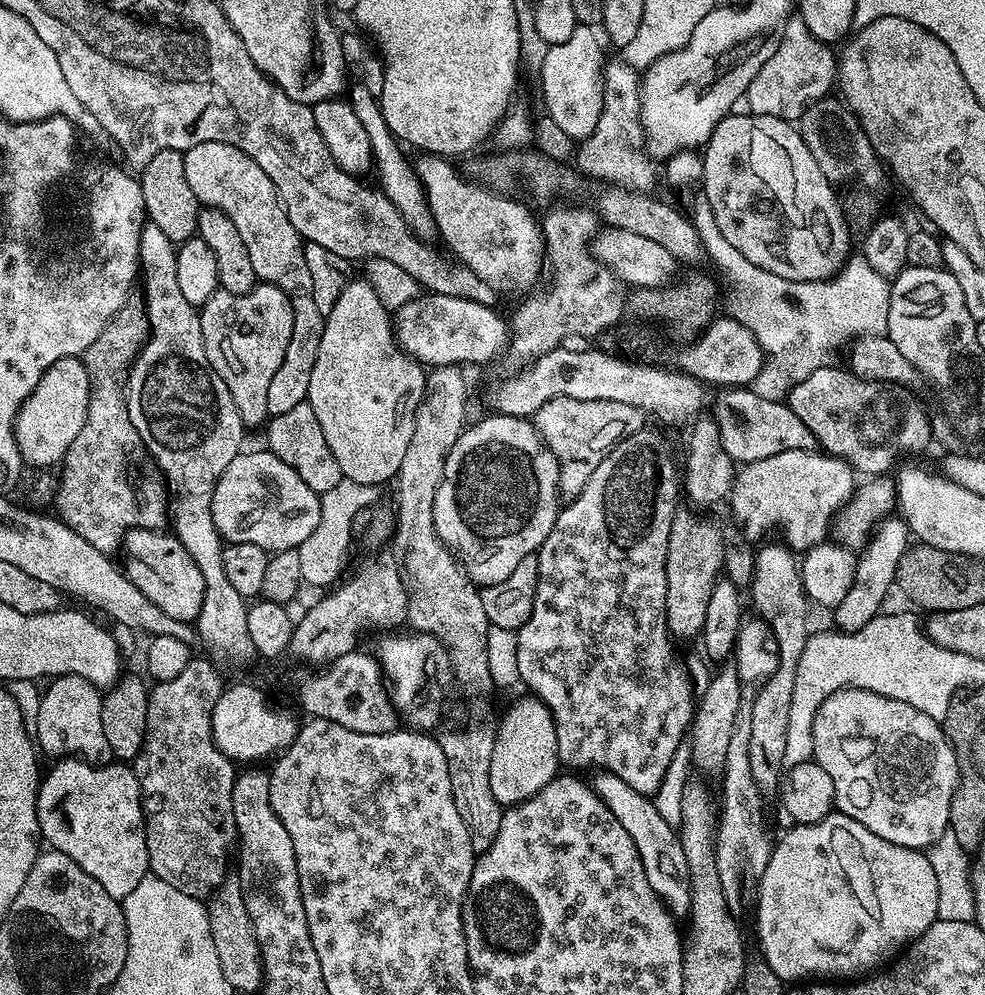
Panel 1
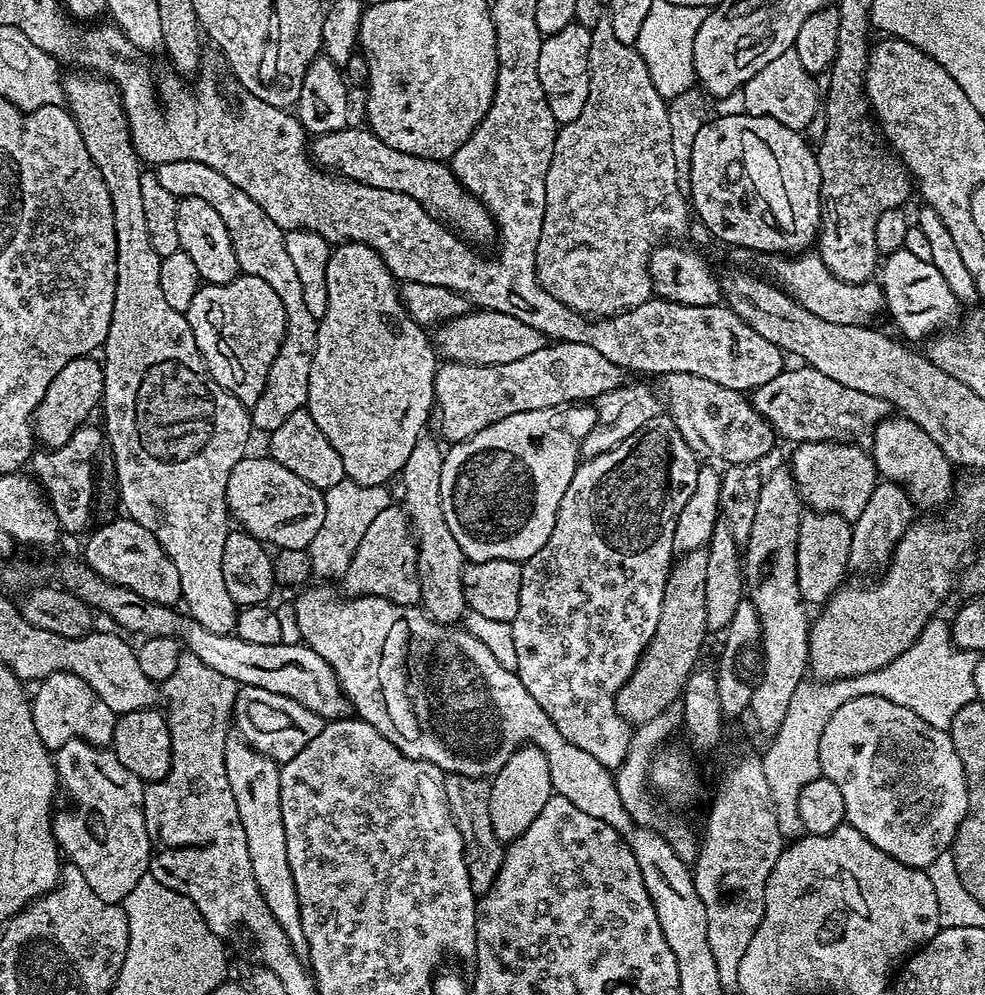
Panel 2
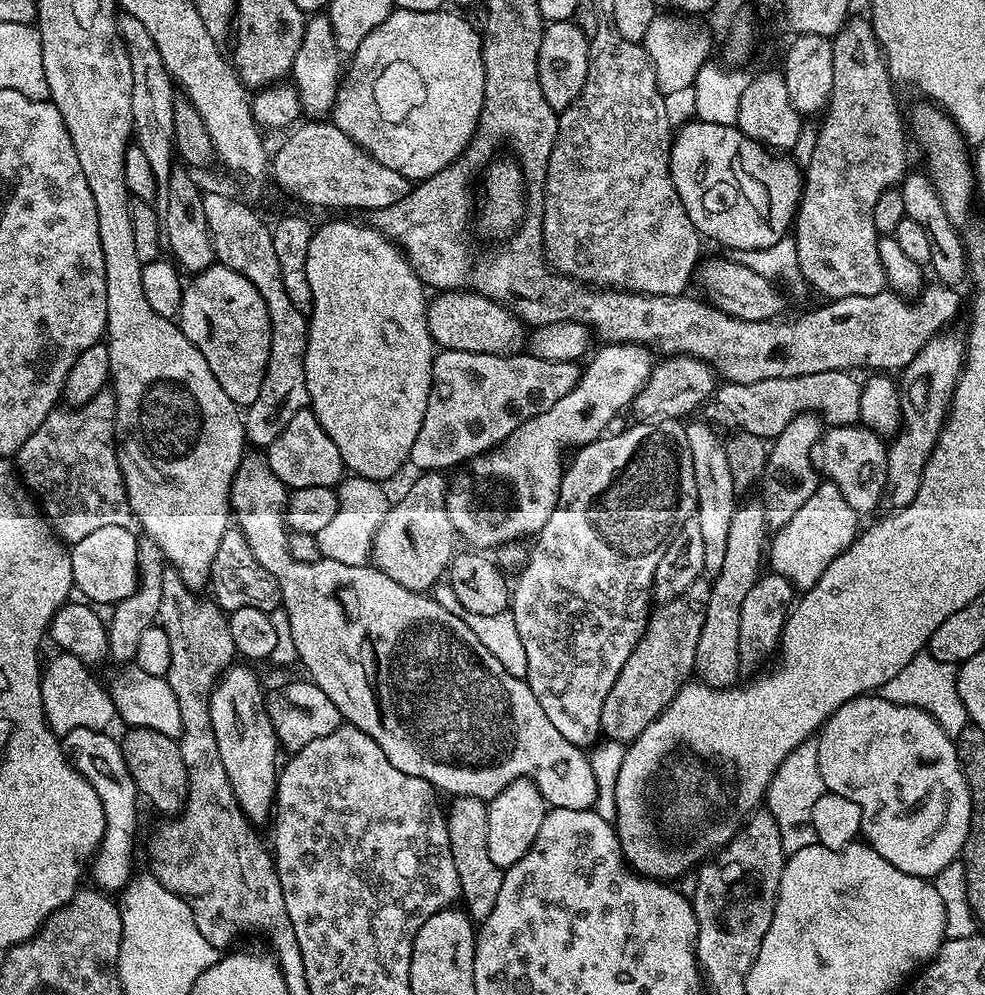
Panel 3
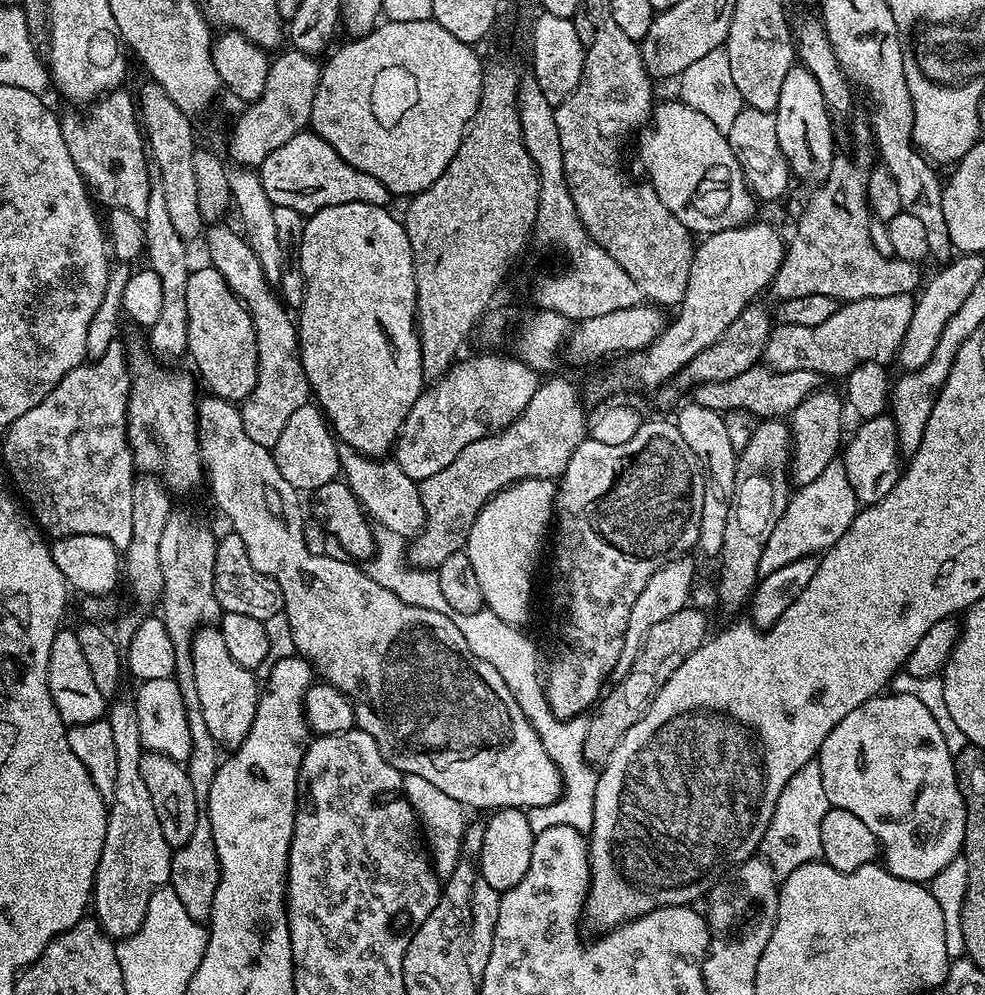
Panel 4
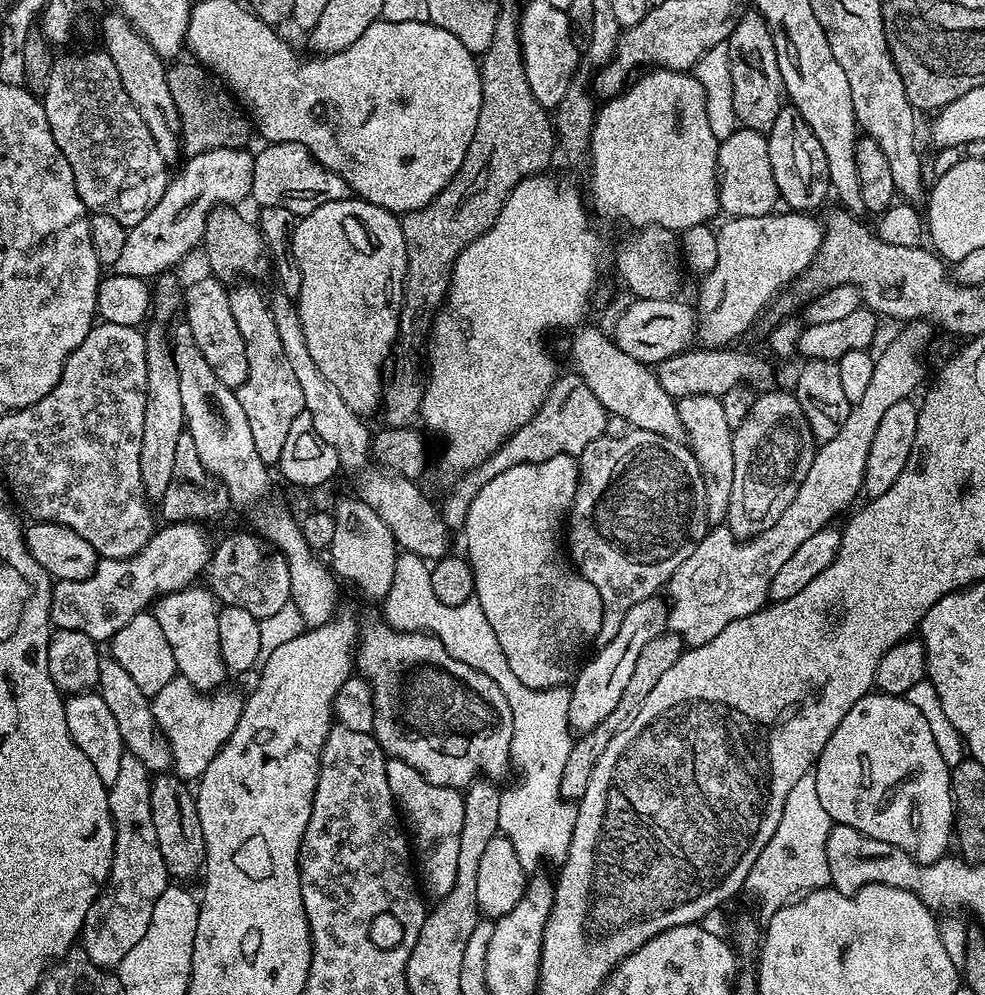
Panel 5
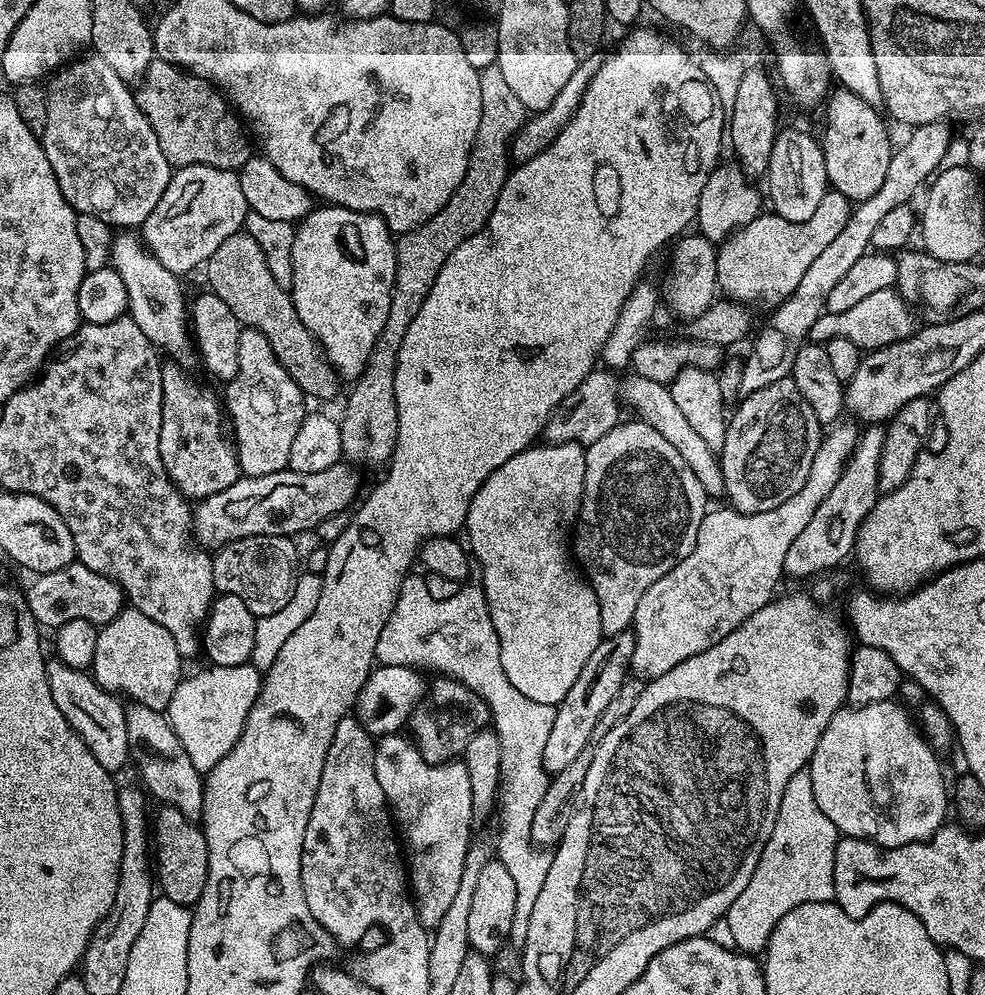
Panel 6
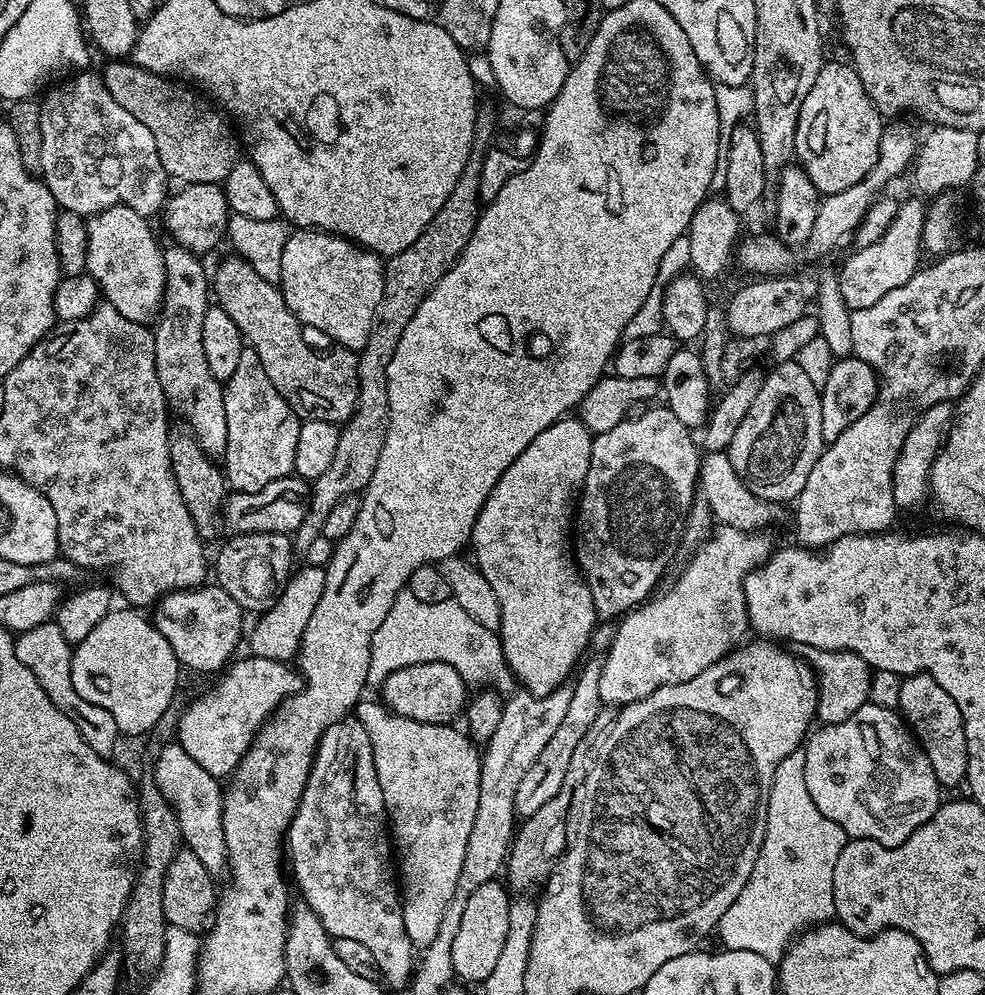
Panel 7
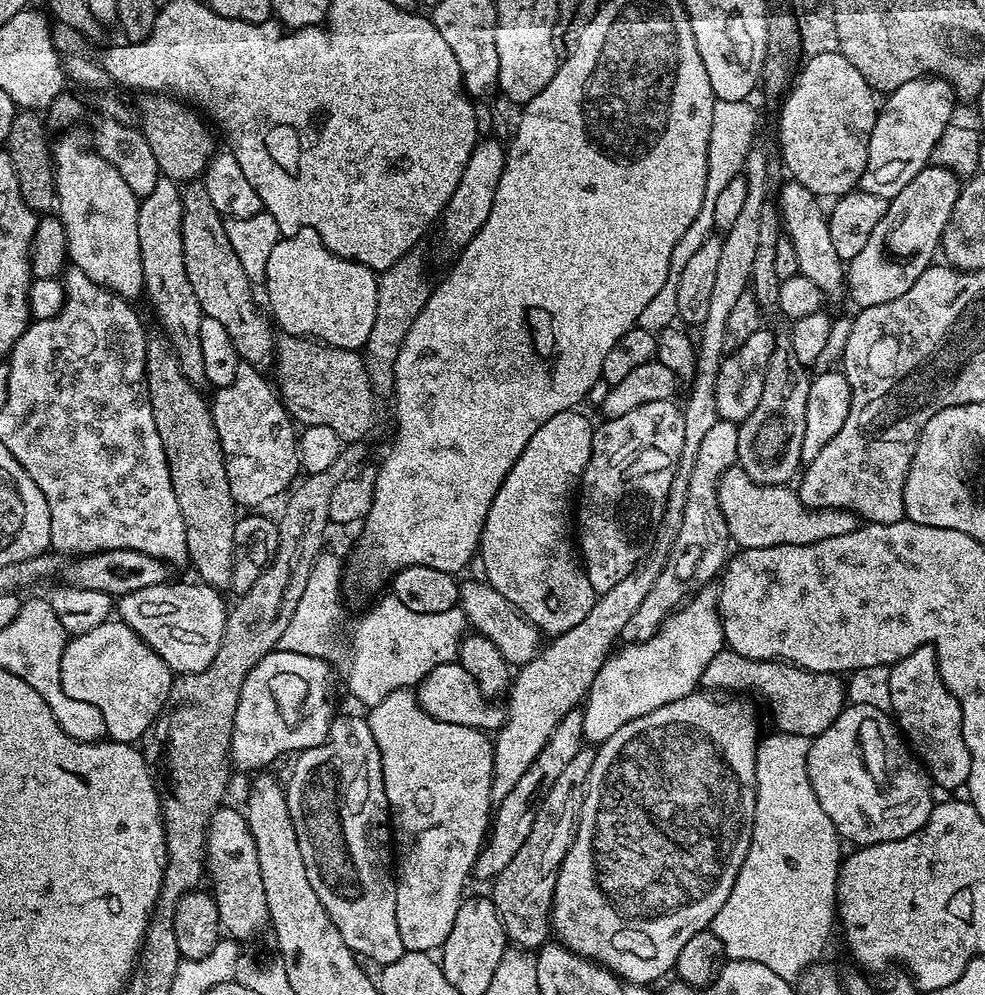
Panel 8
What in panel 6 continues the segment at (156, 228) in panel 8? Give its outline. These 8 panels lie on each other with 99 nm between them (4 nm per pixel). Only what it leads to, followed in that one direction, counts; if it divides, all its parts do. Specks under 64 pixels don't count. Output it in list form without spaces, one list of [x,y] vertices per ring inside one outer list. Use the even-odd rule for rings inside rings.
[[[177,362],[161,363],[162,370],[162,426],[158,434],[158,450],[162,454],[162,466],[168,471],[172,485],[189,502],[199,502],[210,494],[218,494],[222,490],[234,486],[234,482],[242,479],[240,463],[236,451],[226,435],[226,428],[220,425],[222,420],[221,401],[206,388],[203,388],[185,365]]]

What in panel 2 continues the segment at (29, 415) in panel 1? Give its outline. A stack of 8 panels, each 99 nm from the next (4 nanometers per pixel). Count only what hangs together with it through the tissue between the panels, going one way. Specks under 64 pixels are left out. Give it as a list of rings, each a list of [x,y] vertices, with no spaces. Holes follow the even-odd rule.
[[[80,357],[68,362],[58,372],[54,381],[50,382],[45,397],[39,403],[34,417],[34,434],[37,441],[41,441],[41,445],[47,448],[65,445],[77,429],[91,417],[89,415],[94,408],[97,409],[103,401],[104,386],[103,365],[95,357]]]

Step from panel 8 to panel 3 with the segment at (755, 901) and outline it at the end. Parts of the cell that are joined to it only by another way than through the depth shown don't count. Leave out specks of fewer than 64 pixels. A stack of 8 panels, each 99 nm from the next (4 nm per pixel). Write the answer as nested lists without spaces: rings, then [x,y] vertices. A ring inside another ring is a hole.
[[[811,739],[805,744],[799,744],[782,762],[782,766],[778,766],[774,778],[770,778],[766,810],[778,826],[785,853],[791,854],[817,843],[812,821],[814,802],[818,802],[818,798],[822,798],[825,791],[822,774],[818,770],[816,740]]]

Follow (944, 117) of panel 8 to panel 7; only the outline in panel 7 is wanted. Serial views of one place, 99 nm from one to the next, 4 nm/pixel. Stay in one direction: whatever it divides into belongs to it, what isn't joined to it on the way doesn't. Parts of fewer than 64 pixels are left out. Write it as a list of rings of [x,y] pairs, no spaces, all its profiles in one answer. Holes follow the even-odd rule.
[[[892,122],[885,127],[881,134],[881,149],[878,150],[878,160],[874,164],[874,170],[858,182],[858,186],[850,186],[850,190],[839,192],[833,196],[824,196],[820,201],[818,218],[814,218],[814,230],[810,234],[806,248],[816,256],[824,256],[832,252],[844,239],[855,233],[856,227],[862,222],[862,218],[868,212],[868,208],[881,195],[880,192],[895,176],[900,176],[904,171],[909,171],[910,165],[915,161],[918,151],[918,136],[912,133],[912,128],[904,122]]]

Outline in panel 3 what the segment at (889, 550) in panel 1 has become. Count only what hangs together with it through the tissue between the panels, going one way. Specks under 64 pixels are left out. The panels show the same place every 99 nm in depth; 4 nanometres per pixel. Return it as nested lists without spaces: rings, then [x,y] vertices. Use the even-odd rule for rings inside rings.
[[[941,330],[933,335],[914,360],[899,373],[900,431],[891,437],[887,445],[886,486],[882,501],[885,509],[899,510],[914,502],[914,494],[918,494],[918,486],[922,486],[928,456],[944,428],[966,355],[965,339],[961,333],[959,336],[952,331]]]

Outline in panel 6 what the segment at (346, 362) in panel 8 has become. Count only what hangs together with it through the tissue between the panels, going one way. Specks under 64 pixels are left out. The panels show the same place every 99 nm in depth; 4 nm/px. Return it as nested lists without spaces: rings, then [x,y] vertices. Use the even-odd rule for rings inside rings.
[[[239,231],[208,259],[206,265],[207,287],[238,318],[241,325],[246,328],[258,330],[266,336],[266,342],[270,342],[270,350],[274,350],[274,358],[282,362],[286,374],[294,378],[294,382],[300,387],[300,391],[305,397],[316,400],[332,400],[336,396],[336,391],[342,385],[341,377],[335,368],[329,364],[328,359],[324,357],[324,351],[321,350],[316,339],[302,326],[302,318],[294,310],[289,289],[278,286],[274,282],[274,274],[270,274],[270,266],[266,266],[266,254],[262,254],[262,246],[254,242],[254,238],[246,231]]]

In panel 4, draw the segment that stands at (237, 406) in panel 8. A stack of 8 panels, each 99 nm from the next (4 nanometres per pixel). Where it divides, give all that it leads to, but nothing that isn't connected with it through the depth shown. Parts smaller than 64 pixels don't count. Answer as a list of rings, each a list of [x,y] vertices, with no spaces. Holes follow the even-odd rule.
[[[224,222],[213,223],[207,229],[211,267],[222,274],[232,293],[244,303],[254,322],[254,338],[258,342],[258,382],[254,390],[239,405],[242,426],[258,446],[273,448],[282,435],[286,422],[302,405],[309,403],[310,389],[306,370],[300,361],[300,334],[293,313],[274,291],[274,285],[262,274],[262,265],[239,231],[227,228]]]

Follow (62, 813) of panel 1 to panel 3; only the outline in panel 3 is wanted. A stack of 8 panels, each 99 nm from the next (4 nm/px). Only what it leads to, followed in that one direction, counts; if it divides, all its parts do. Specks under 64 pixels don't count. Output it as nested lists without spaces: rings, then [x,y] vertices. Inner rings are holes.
[[[79,728],[63,733],[62,743],[64,755],[79,770],[82,778],[86,778],[86,782],[90,782],[90,786],[94,786],[98,798],[102,798],[102,810],[105,818],[104,837],[99,848],[96,849],[95,856],[90,861],[90,880],[91,876],[93,880],[91,883],[105,893],[116,894],[116,891],[119,893],[128,886],[134,874],[132,873],[132,847],[136,844],[136,800],[138,801],[138,793],[134,778],[130,778],[130,770],[126,770],[126,762],[120,749],[119,739],[115,735],[113,737],[107,736],[108,734],[104,730]]]

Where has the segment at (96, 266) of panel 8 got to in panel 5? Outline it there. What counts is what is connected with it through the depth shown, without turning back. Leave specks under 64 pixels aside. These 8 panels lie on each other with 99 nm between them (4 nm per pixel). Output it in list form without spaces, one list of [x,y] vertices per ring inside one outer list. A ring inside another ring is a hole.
[[[180,322],[176,329],[173,327],[170,339],[174,366],[178,366],[178,388],[182,390],[184,427],[190,438],[194,438],[198,458],[202,458],[202,464],[209,474],[217,476],[224,483],[233,505],[258,503],[260,496],[268,492],[270,468],[262,462],[262,458],[258,458],[242,402],[238,402],[233,388],[218,382],[206,358],[202,358],[202,350],[198,350],[187,322]]]

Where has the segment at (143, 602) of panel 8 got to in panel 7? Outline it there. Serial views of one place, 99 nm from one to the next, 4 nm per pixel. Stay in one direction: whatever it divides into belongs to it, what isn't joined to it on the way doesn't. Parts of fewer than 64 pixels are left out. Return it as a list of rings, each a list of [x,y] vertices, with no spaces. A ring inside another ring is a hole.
[[[219,586],[208,587],[170,592],[157,600],[154,605],[154,623],[162,638],[170,642],[174,654],[185,669],[219,673],[237,655],[236,647],[240,644],[240,631],[244,628],[246,613],[238,606],[238,602],[234,602],[234,598],[230,598],[230,594],[226,594],[226,590]]]

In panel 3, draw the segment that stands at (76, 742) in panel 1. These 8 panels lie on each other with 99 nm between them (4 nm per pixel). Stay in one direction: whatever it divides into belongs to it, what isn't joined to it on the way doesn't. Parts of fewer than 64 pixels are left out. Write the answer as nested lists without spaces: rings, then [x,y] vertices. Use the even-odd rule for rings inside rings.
[[[60,652],[52,661],[45,663],[40,677],[42,690],[42,706],[44,717],[52,731],[63,734],[70,730],[89,728],[90,730],[104,730],[111,720],[117,719],[116,707],[112,701],[109,689],[104,688],[92,677],[93,669],[74,658],[68,652]]]

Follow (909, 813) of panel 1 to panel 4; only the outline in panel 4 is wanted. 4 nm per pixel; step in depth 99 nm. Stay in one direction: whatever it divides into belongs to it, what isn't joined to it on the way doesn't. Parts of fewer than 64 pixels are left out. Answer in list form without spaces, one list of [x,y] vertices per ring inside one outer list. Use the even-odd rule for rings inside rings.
[[[897,692],[881,694],[862,702],[862,706],[858,706],[858,710],[850,710],[850,714],[846,714],[846,718],[842,718],[842,722],[838,722],[838,726],[834,726],[834,730],[830,730],[830,734],[826,734],[826,742],[822,742],[820,747],[818,763],[822,770],[822,786],[826,786],[826,798],[829,805],[833,808],[850,810],[850,814],[858,814],[858,818],[862,818],[862,822],[866,822],[866,826],[870,826],[870,834],[876,836],[876,843],[882,849],[882,860],[883,856],[885,860],[883,863],[888,871],[894,873],[898,878],[931,882],[938,874],[938,870],[950,866],[950,862],[961,855],[966,834],[966,806],[964,796],[956,781],[954,754],[948,748],[948,739],[945,738],[944,731],[938,726],[938,722],[934,722],[934,714],[930,714],[930,710],[926,710],[926,706],[922,706],[922,702],[918,702],[916,696]]]

